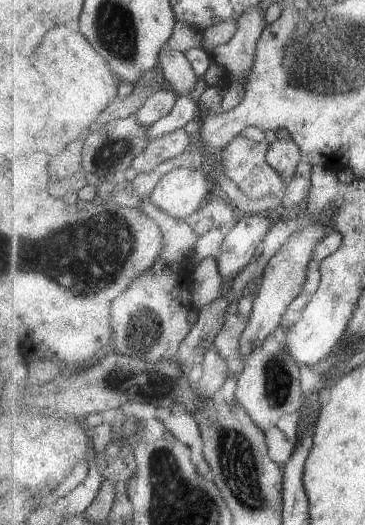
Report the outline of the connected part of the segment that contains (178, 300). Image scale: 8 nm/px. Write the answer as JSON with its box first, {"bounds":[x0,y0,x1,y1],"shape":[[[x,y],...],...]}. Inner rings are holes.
{"bounds":[112,197,199,363],"shape":[[[141,197],[139,210],[149,216],[163,232],[163,250],[145,276],[133,280],[127,290],[112,302],[113,349],[121,354],[156,363],[175,358],[181,343],[192,330],[188,319],[192,310],[193,266],[188,255],[193,254],[199,235],[186,219],[175,218],[159,208],[149,197]]]}

